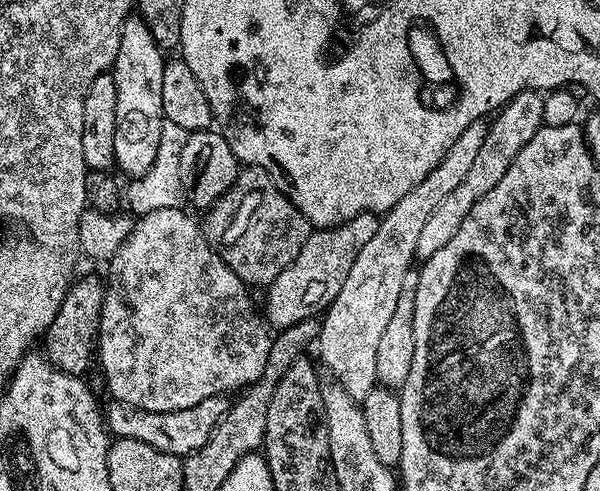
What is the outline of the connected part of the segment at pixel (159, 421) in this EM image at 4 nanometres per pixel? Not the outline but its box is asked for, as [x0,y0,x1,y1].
[106,394,230,457]

